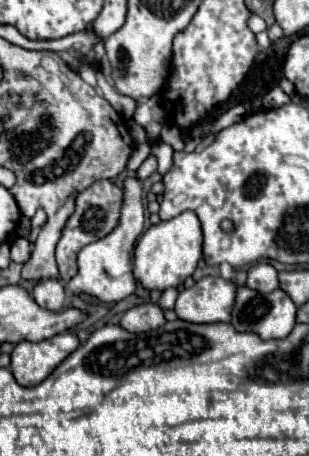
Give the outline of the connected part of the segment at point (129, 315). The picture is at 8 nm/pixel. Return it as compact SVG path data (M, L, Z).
M157 304L133 306L119 320L119 326L125 328L127 332L133 332L133 334L149 332L149 330L155 330L155 328L159 328L163 324L165 324L163 310Z

